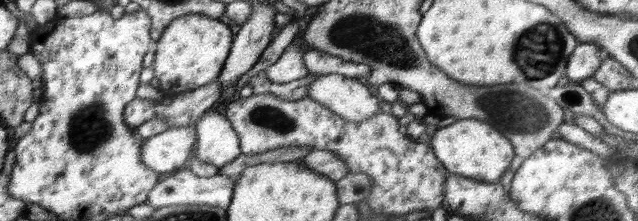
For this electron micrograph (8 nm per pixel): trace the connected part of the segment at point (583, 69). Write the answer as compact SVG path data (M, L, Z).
M579 43L567 62L566 77L578 82L592 78L601 65L603 55L604 50L596 43Z

